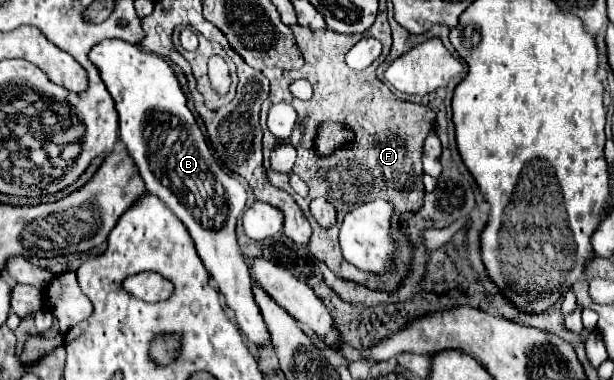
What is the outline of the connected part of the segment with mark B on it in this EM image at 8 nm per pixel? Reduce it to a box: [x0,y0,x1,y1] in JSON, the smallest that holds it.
[89,39,269,347]

